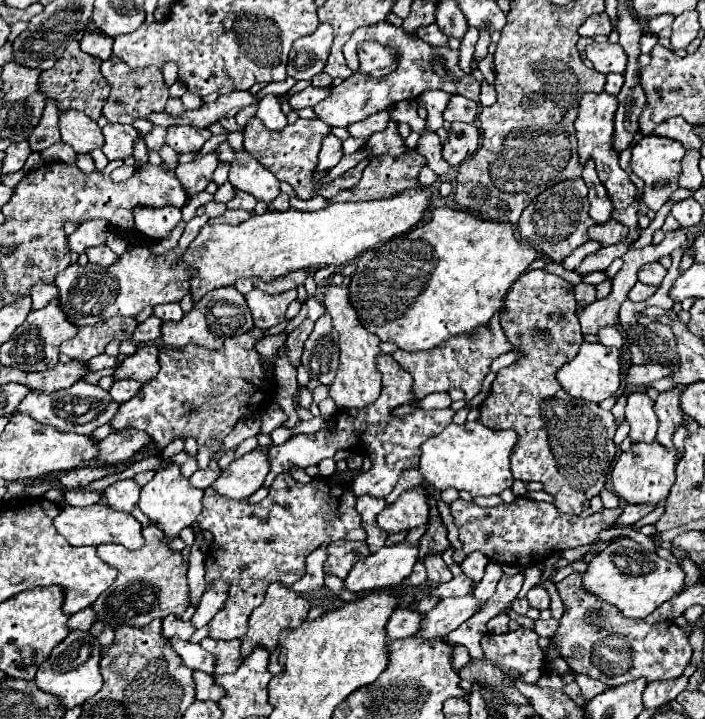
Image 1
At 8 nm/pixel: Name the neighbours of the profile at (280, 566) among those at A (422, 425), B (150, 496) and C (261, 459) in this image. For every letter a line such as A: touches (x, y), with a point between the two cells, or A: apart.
A: touches (276, 476)
B: touches (202, 505)
C: touches (226, 497)

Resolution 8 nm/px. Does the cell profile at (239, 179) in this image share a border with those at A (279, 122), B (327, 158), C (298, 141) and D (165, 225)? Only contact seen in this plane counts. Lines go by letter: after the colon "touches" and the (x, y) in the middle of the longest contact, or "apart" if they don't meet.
A: apart
B: apart
C: touches (262, 164)
D: apart

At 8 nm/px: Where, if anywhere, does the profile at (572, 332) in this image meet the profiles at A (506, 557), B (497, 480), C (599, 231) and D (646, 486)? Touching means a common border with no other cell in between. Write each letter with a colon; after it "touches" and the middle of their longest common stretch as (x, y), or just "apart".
A: touches (564, 512)
B: touches (514, 446)
C: apart
D: touches (614, 460)

